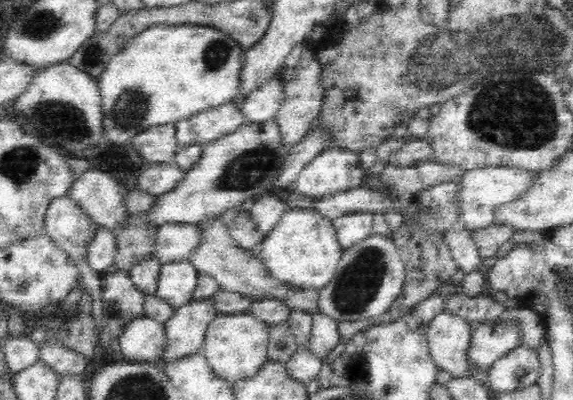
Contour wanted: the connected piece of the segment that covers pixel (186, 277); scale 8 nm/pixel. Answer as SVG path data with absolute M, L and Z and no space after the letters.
M187 260L161 263L154 294L177 308L189 300L197 277L195 269Z

